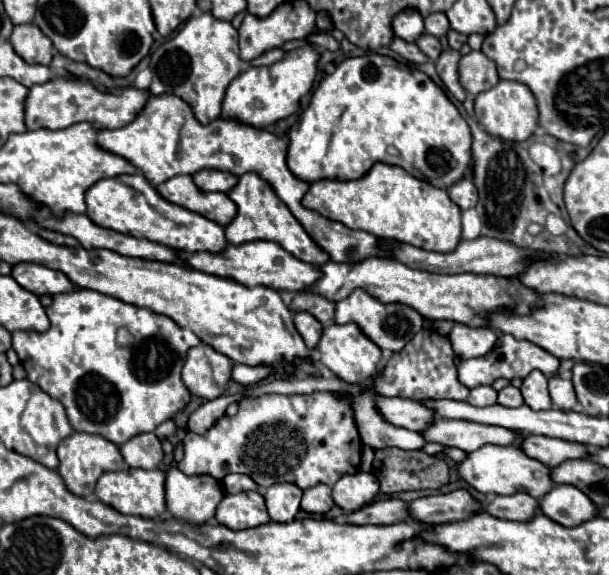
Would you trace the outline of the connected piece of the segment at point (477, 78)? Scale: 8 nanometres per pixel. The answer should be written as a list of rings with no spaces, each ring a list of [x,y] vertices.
[[[471,51],[459,61],[459,83],[471,95],[487,91],[499,83],[497,67],[491,59],[487,59],[481,51]]]

